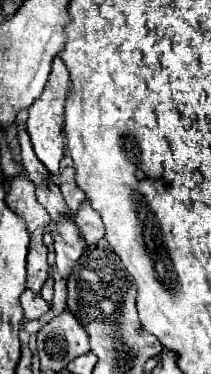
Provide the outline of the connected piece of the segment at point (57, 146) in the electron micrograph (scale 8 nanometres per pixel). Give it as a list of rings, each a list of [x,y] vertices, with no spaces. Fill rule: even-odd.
[[[57,56],[53,60],[53,70],[51,76],[43,88],[43,94],[33,102],[33,106],[27,110],[27,132],[31,136],[33,148],[37,158],[45,164],[49,174],[59,172],[59,162],[63,158],[63,136],[61,136],[61,126],[63,126],[63,106],[65,106],[65,96],[69,94],[69,72],[63,64],[63,60]]]

